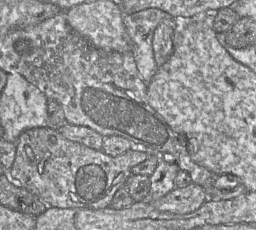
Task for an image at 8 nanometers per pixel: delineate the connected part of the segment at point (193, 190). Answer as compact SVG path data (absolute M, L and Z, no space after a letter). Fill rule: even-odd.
M192 182L188 186L174 188L163 197L151 201L159 211L173 214L188 214L199 209L207 200L205 190Z

